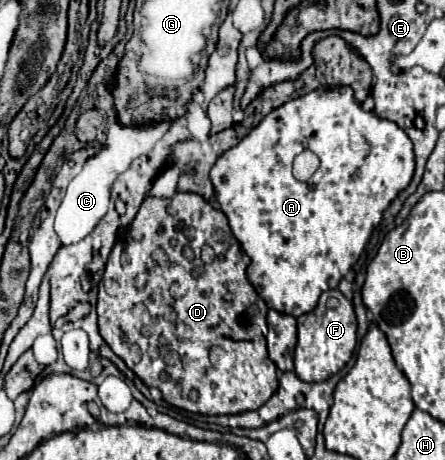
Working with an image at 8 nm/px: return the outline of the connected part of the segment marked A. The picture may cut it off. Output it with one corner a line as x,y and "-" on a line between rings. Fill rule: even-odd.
338,86
338,88
312,90
304,96
298,96
294,100
278,106
276,110
272,110
268,116
262,118
262,122
248,136
244,136
234,148
226,150
216,160
216,164
210,170
210,180
214,184
214,192
216,192
216,200
220,204
220,210
230,220
230,228
234,232
234,238
242,244
244,252
250,256
250,266
246,268
246,276
248,276
250,284
256,288
258,296
266,302
268,308
298,318
298,316
312,312
316,308
316,302
318,302
322,292
326,292
330,288
338,288
338,282
344,278
344,274
350,270
350,266
358,260
364,246
368,244
372,230
380,224
382,212
390,206
390,202
398,196
398,192
410,184
412,174
414,174
414,150
412,150
412,140
408,138
408,134
396,122
384,120
384,118
376,116
374,112
364,112
362,106
354,100
354,92
350,86
-
304,148
312,150
320,158
320,168
314,172
314,176
308,182
300,182
292,176
292,160

